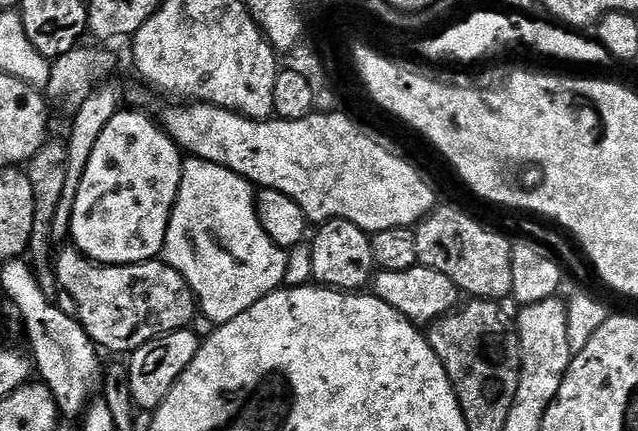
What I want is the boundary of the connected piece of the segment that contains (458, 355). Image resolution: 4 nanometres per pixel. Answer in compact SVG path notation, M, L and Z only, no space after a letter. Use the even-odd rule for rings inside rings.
M473 298L468 304L457 306L427 328L428 344L450 377L450 385L458 397L460 407L510 407L514 401L516 381L520 370L520 338L513 316L503 311L499 302Z

